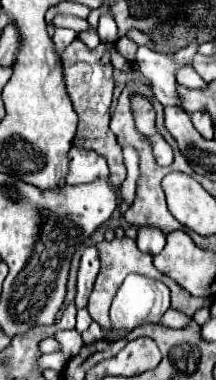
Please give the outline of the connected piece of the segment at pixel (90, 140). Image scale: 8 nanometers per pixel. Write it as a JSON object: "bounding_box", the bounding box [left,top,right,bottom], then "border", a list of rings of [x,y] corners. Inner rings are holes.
{"bounding_box":[61,39,125,189],"border":[[[75,39],[71,43],[71,47],[67,47],[61,53],[61,59],[63,59],[65,81],[67,81],[67,93],[71,97],[73,109],[79,115],[79,127],[77,127],[73,145],[93,149],[95,153],[103,155],[111,169],[109,185],[119,189],[121,181],[125,179],[125,163],[123,163],[121,147],[119,147],[113,131],[109,129],[109,105],[111,105],[111,95],[113,95],[113,67],[109,63],[107,45],[111,45],[111,43],[101,43],[95,49],[87,49],[79,39]],[[77,45],[81,45],[81,47],[77,47]],[[67,53],[71,53],[71,55],[67,55]]]}

